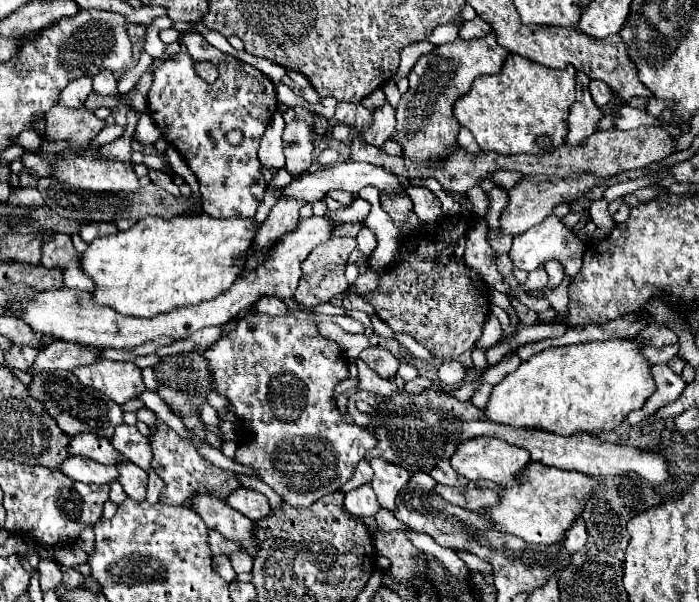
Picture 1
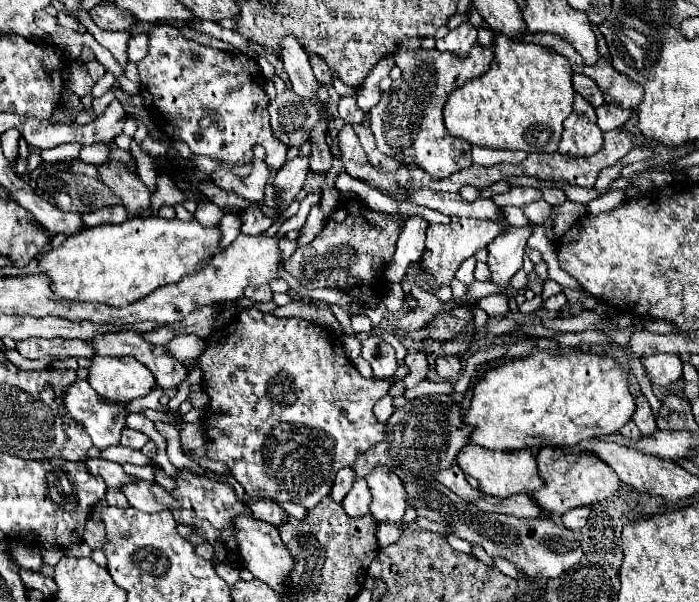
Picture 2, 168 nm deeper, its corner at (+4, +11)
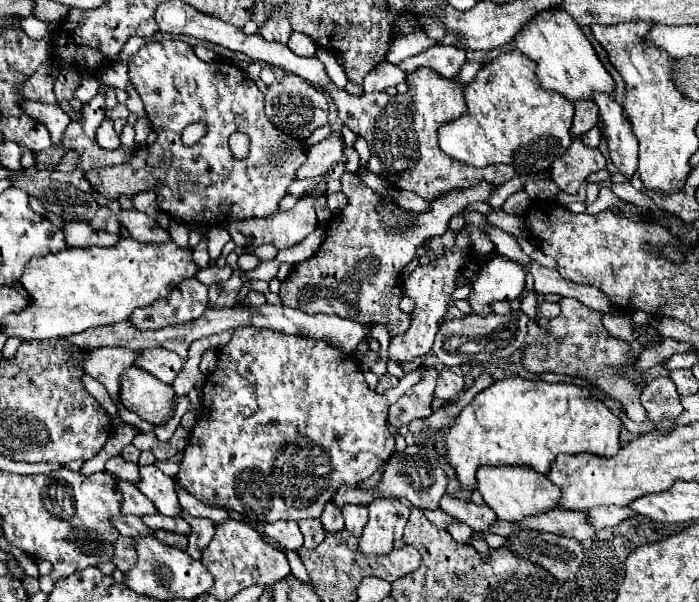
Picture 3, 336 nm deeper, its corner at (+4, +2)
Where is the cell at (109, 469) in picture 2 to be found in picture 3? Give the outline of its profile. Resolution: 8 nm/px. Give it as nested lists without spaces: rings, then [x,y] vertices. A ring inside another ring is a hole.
[[[119,481],[117,483],[117,493],[121,493],[123,503],[121,503],[121,513],[123,515],[147,515],[155,513],[155,505],[129,481]]]

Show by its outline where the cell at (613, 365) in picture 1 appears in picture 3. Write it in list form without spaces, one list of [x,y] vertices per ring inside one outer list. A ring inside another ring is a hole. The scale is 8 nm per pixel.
[[[505,377],[495,381],[491,387],[479,391],[475,399],[455,419],[453,427],[445,435],[447,461],[455,467],[461,485],[475,489],[475,471],[481,465],[521,465],[545,475],[559,453],[575,455],[593,451],[593,455],[613,457],[619,451],[621,427],[621,419],[603,401],[599,401],[589,387]]]

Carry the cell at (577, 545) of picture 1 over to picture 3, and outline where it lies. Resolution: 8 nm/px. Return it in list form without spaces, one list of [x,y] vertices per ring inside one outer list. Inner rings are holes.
[[[599,505],[599,507],[593,507],[589,511],[585,511],[587,519],[589,519],[589,525],[597,527],[597,529],[603,529],[603,527],[611,527],[611,525],[617,525],[619,521],[627,519],[627,517],[633,517],[633,511],[629,507],[613,507],[613,505]]]

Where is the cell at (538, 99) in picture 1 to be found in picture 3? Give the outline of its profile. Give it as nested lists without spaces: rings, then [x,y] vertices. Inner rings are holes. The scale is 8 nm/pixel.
[[[517,49],[501,53],[489,61],[477,77],[465,89],[465,101],[469,111],[439,129],[439,147],[453,159],[487,167],[495,163],[513,165],[517,173],[537,173],[549,169],[551,163],[565,153],[571,143],[571,123],[573,123],[573,103],[555,91],[545,91],[535,77],[535,61],[521,55]]]

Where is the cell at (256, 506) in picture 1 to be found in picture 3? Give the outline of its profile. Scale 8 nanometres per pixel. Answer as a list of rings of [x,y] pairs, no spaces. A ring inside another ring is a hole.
[[[275,521],[275,523],[263,525],[263,529],[269,537],[273,537],[281,545],[285,545],[285,549],[299,551],[303,547],[303,535],[295,521]]]

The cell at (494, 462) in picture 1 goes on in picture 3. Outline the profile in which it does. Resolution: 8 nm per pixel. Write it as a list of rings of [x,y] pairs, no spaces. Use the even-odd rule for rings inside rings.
[[[479,467],[477,469],[477,489],[483,495],[485,503],[497,513],[503,521],[519,521],[521,517],[541,513],[545,509],[555,509],[559,501],[557,485],[553,485],[545,475],[527,469],[527,467]]]

